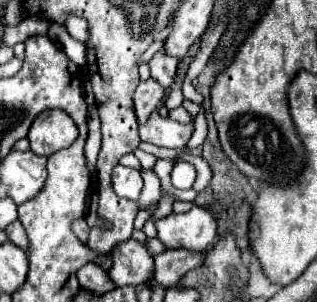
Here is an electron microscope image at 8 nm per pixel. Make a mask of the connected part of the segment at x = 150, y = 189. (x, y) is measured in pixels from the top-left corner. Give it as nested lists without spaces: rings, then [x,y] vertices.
[[[142,171],[144,175],[144,189],[140,193],[140,199],[138,199],[138,209],[144,211],[144,209],[156,209],[158,201],[160,201],[160,179],[156,177],[156,173],[152,171]]]

